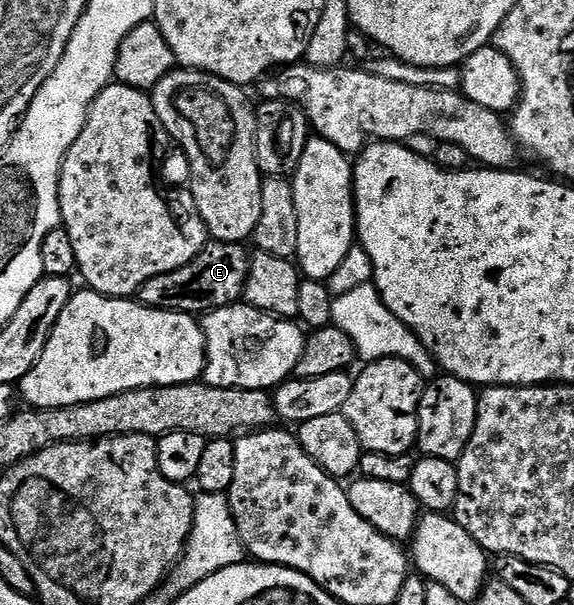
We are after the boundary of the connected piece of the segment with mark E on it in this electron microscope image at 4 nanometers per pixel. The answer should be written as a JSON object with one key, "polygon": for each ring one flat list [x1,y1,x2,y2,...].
{"polygon":[[210,239,203,250,199,250,199,254,187,262,187,266,179,266,179,270,171,274,159,274,159,278,151,278,151,282,143,285,139,293,140,303,149,308,166,308,168,312,190,314,214,312,217,308,238,303,245,294,251,259,250,249,245,247,244,243,232,244]]}

